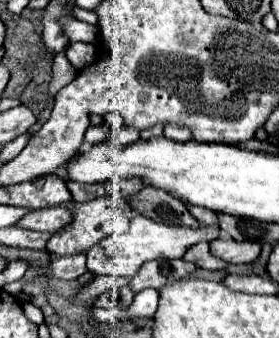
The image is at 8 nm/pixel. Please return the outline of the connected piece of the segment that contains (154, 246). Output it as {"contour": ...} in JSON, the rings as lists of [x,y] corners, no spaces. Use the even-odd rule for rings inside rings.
{"contour":[[[135,214],[129,220],[129,230],[125,234],[119,236],[103,236],[103,240],[99,240],[99,244],[91,246],[91,250],[85,252],[87,262],[89,262],[89,272],[93,274],[105,274],[105,276],[135,276],[137,270],[149,262],[149,260],[157,260],[157,258],[181,258],[185,254],[185,250],[197,242],[211,242],[219,238],[219,228],[217,226],[205,226],[205,228],[179,228],[179,226],[167,226],[167,224],[159,224],[153,222],[147,216]]]}

